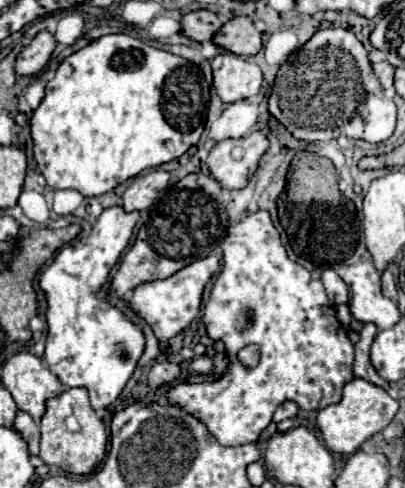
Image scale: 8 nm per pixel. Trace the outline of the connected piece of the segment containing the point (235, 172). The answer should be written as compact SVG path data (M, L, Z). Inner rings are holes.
M262 133L226 139L214 145L206 165L222 189L244 189L250 177L256 173L258 161L266 149L268 139Z

